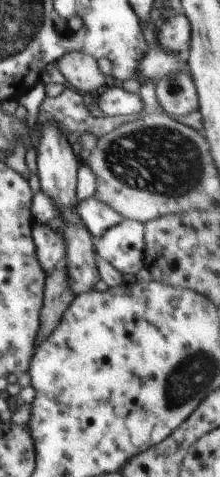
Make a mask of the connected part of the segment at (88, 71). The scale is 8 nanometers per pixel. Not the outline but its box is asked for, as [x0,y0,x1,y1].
[54,52,106,93]

